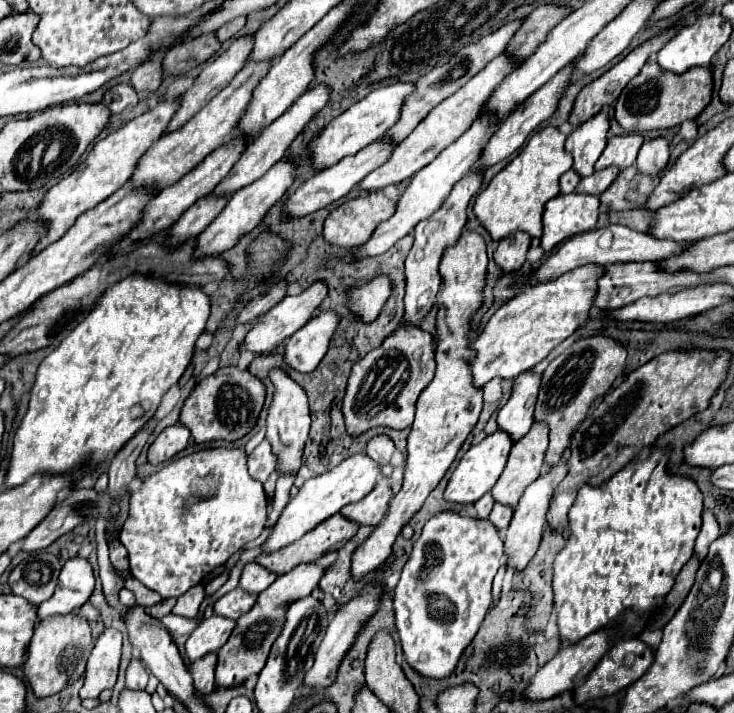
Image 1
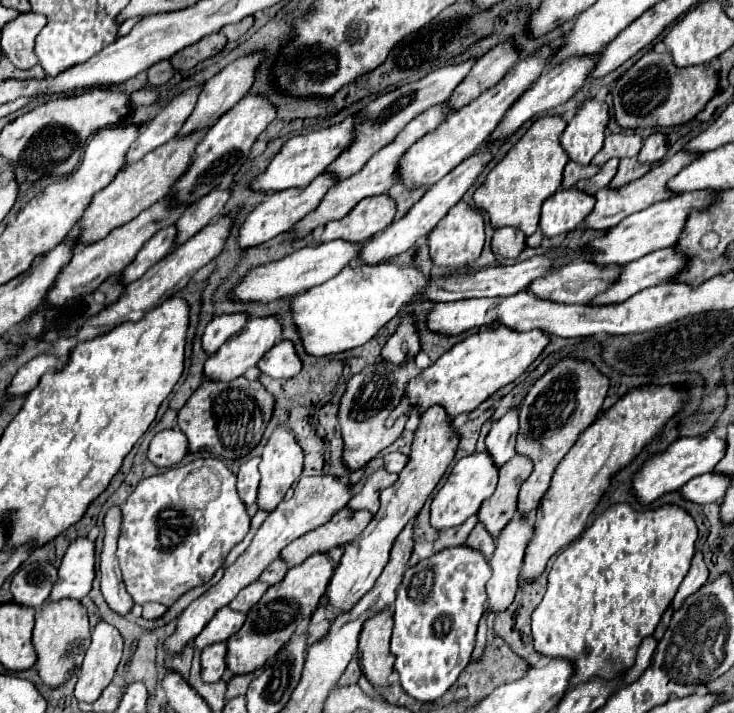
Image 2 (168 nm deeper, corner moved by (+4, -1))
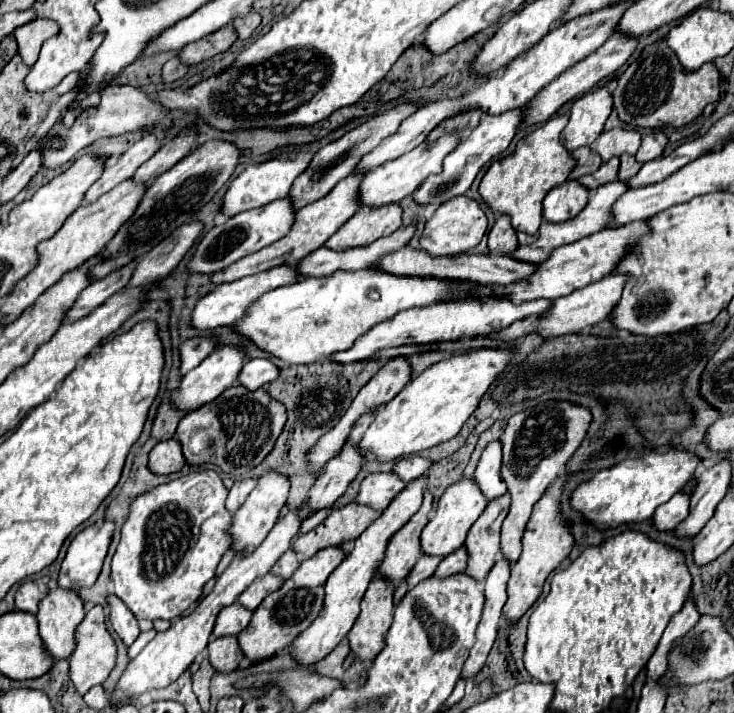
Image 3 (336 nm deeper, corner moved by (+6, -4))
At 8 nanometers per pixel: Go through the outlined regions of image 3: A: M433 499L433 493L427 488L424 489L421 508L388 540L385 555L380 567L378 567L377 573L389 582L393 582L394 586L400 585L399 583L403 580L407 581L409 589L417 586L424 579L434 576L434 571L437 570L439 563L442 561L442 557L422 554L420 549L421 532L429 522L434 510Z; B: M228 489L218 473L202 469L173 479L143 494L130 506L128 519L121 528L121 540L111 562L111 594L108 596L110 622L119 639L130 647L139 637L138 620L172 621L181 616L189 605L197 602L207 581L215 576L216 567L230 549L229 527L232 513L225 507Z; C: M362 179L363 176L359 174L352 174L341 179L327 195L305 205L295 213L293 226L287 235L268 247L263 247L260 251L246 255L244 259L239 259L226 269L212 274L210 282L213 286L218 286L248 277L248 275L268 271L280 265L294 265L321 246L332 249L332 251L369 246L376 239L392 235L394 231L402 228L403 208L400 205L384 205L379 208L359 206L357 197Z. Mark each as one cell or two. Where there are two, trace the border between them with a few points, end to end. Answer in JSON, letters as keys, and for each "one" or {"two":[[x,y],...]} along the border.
{"A":{"two":[[421,553],[412,566],[404,579]]},"B":{"two":[[111,593],[125,605],[137,620]]},"C":{"two":[[360,206],[324,243],[324,246]]}}

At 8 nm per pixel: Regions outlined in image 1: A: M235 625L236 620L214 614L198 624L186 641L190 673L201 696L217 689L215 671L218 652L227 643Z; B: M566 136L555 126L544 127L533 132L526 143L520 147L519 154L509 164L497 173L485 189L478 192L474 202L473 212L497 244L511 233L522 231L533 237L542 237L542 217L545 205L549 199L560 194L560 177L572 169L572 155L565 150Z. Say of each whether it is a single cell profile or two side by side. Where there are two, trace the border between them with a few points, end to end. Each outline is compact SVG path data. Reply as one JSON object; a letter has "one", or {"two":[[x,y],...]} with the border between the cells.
{"A":{"two":[[217,652],[214,651],[203,655],[190,663]]},"B":"one"}

